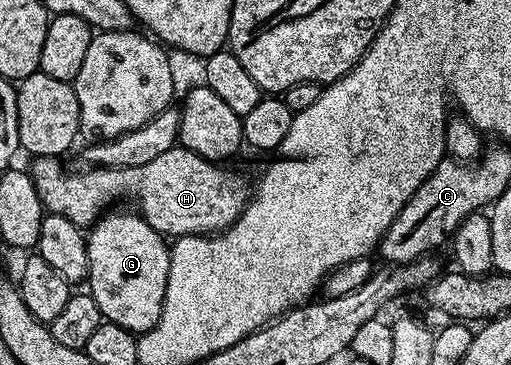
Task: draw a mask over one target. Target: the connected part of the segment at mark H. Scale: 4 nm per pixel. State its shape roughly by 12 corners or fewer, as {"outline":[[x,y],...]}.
{"outline":[[179,146],[143,166],[67,172],[37,156],[45,209],[91,229],[137,200],[161,236],[229,228],[250,199],[238,173]]}

